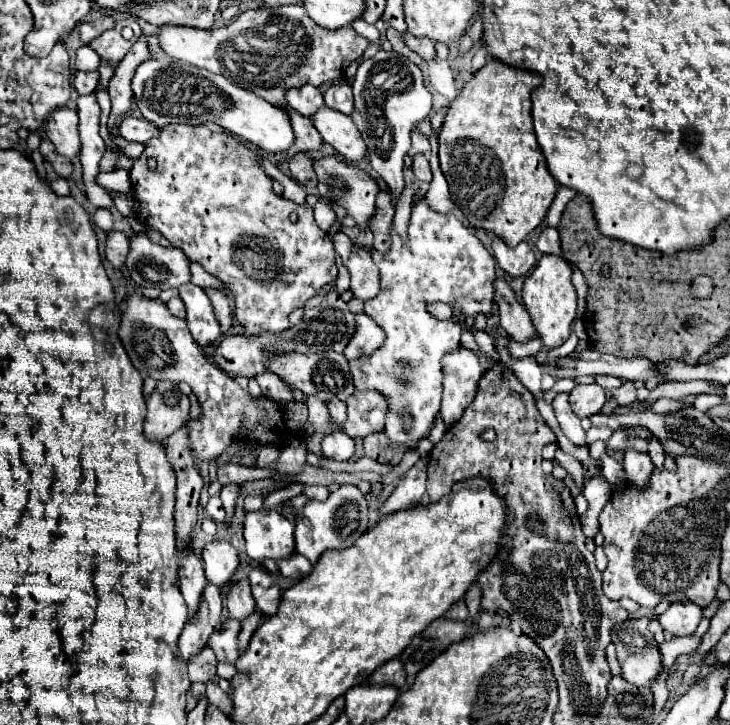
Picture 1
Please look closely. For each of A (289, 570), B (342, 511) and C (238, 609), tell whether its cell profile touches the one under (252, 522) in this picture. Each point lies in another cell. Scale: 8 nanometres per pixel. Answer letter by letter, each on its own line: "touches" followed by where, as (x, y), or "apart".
A: touches (285, 557)
B: touches (293, 534)
C: apart

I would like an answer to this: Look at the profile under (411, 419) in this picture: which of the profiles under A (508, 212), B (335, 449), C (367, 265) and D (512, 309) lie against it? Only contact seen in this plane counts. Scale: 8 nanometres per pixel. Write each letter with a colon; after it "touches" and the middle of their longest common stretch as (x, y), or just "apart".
A: touches (463, 220)
B: apart
C: touches (378, 276)
D: touches (494, 292)

